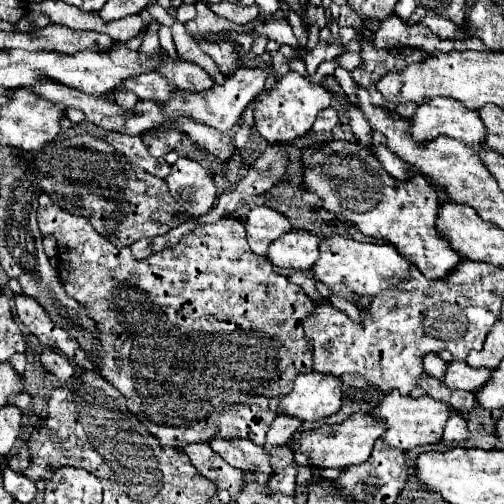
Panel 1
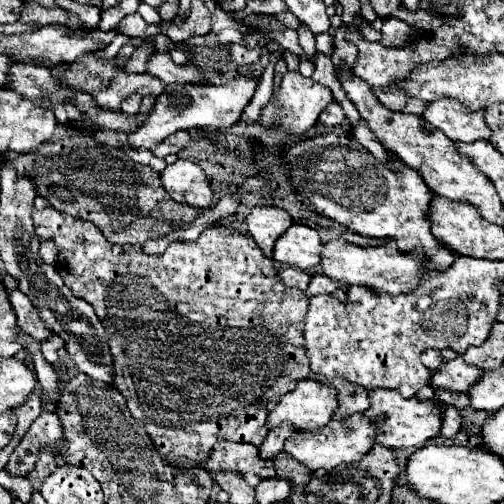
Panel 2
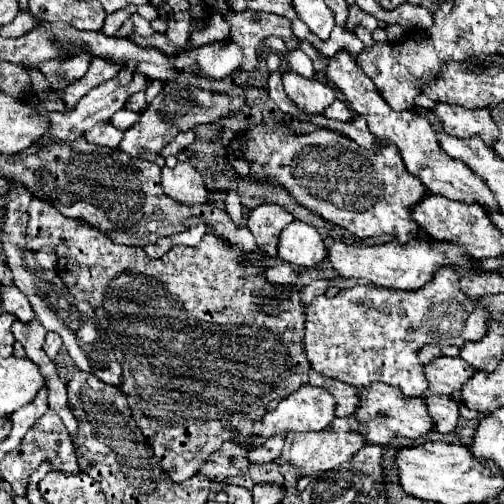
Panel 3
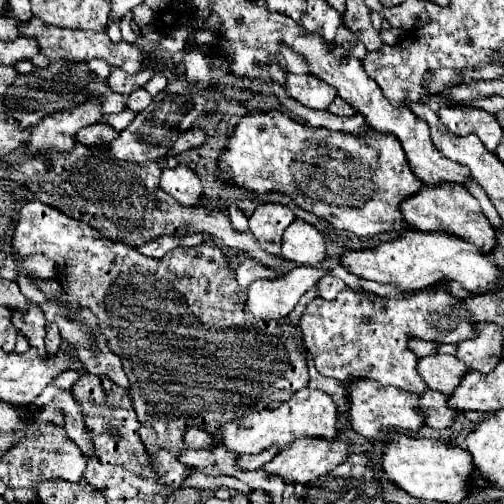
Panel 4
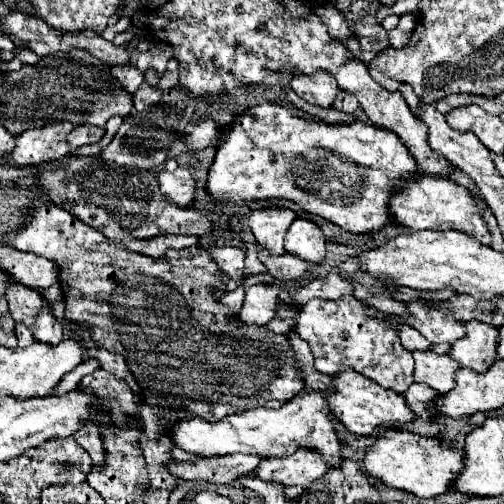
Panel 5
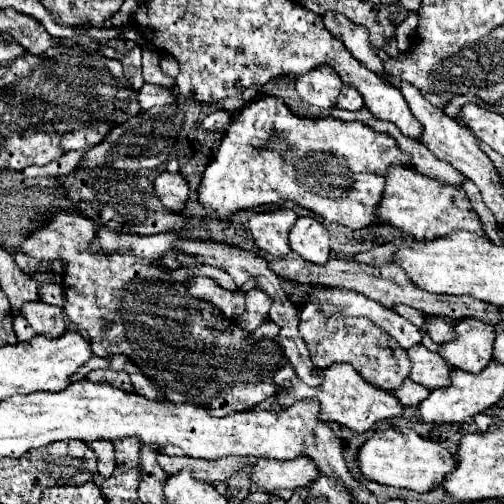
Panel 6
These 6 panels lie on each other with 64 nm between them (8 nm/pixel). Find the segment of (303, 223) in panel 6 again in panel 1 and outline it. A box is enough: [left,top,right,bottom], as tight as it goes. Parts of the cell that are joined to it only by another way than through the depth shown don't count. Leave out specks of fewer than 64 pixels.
[266,230,320,270]

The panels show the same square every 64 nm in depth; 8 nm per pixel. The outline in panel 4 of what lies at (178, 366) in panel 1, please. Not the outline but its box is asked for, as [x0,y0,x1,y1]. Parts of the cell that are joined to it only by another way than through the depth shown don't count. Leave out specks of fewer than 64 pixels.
[14,200,308,487]

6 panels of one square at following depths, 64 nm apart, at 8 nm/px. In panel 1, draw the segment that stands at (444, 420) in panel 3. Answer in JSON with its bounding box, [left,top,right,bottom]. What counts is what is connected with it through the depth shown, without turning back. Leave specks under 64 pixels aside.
[444,414,472,444]

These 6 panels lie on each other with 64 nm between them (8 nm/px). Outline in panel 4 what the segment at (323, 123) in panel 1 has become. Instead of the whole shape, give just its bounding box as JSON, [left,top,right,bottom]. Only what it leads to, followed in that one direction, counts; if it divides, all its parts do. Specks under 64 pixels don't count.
[328,96,356,116]

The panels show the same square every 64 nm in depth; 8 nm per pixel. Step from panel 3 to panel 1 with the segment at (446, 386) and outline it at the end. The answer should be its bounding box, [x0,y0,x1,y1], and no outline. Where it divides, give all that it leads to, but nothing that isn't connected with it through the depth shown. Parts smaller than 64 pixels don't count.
[444,360,490,392]

